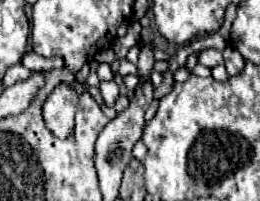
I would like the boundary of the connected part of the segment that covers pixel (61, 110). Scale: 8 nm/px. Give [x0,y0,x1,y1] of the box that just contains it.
[44,82,88,138]

